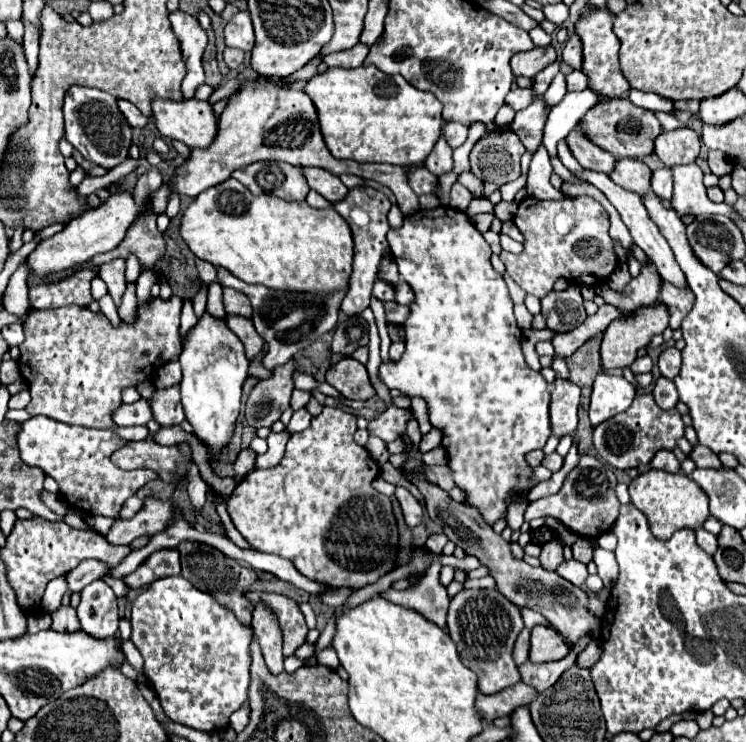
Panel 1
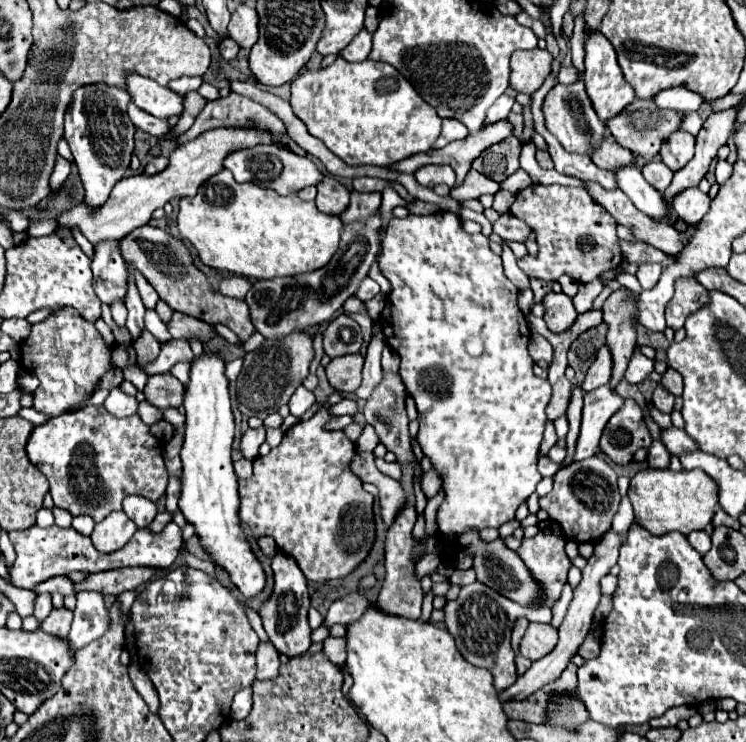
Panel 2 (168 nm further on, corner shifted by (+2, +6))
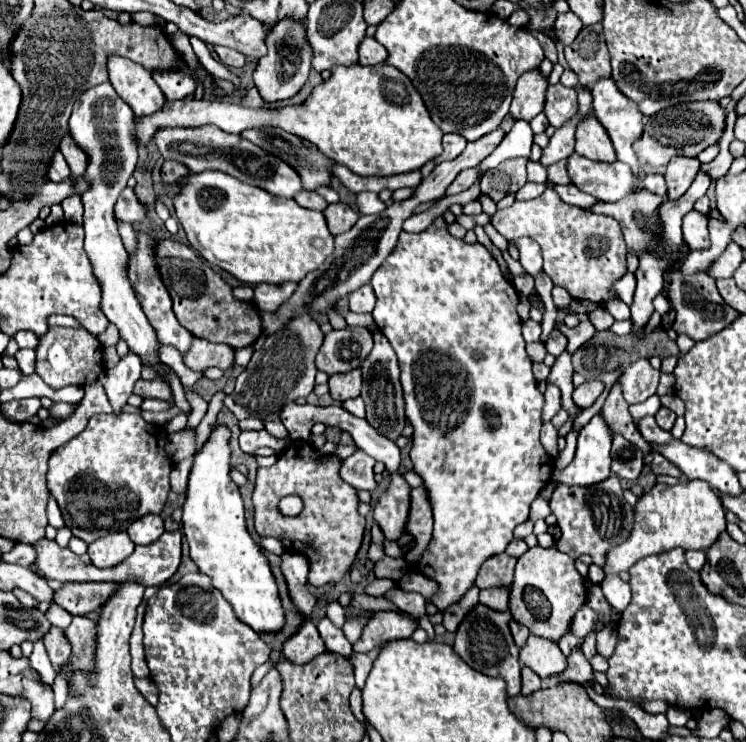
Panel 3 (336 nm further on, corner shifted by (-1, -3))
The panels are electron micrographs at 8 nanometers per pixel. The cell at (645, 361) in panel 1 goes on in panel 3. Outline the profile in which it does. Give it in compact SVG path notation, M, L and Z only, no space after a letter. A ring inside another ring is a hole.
M638 360L624 370L618 384L622 388L626 402L638 404L656 392L658 378L660 378L660 372L654 370L648 360Z

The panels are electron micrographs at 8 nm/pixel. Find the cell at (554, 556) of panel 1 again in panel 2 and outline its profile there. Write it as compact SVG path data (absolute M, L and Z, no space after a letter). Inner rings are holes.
M537 533L531 539L523 539L523 545L517 549L533 577L537 575L537 581L543 583L545 607L551 607L561 597L561 589L567 581L571 561L565 555L563 545L565 541L553 533Z

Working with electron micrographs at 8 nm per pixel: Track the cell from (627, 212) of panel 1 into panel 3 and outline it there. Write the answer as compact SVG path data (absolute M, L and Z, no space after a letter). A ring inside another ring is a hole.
M566 160L550 164L546 168L546 172L548 172L548 182L552 182L552 184L570 184L568 174L566 174Z

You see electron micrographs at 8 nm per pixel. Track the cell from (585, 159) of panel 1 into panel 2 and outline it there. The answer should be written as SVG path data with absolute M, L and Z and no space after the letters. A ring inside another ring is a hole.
M577 81L573 85L561 85L557 83L545 97L545 105L543 105L543 113L545 113L545 125L549 129L549 133L553 137L557 137L557 141L561 145L565 145L565 149L569 153L581 153L581 155L591 155L597 145L601 145L605 141L605 123L597 117L583 81Z

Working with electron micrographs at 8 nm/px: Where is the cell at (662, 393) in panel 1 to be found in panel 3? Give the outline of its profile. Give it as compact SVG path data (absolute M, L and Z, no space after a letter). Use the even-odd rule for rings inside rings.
M664 406L656 412L656 422L658 422L658 426L664 428L664 430L670 430L670 428L674 426L674 420L676 420L676 414L674 414L672 410L664 408Z

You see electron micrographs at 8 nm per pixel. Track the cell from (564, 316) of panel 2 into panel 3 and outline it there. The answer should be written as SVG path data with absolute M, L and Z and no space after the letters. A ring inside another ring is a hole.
M552 330L550 338L546 340L546 350L552 356L560 356L566 350L566 336L562 332L558 332L558 330Z

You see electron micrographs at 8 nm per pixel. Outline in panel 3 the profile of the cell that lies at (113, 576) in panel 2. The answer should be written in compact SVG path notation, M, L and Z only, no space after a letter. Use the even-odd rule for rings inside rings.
M68 582L54 592L54 602L74 616L86 616L108 600L114 586L114 582Z

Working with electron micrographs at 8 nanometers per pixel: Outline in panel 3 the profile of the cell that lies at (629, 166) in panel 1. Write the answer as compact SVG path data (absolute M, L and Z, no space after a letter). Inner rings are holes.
M592 110L588 116L584 116L584 120L580 120L576 128L576 152L584 154L586 158L594 158L596 162L616 160L612 140Z

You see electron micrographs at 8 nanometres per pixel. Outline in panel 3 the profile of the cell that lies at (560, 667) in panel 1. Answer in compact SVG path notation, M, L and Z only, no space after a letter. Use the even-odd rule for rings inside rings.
M522 666L522 694L528 696L528 694L532 694L532 692L536 692L536 690L540 690L540 688L542 688L540 676L534 674L530 668Z

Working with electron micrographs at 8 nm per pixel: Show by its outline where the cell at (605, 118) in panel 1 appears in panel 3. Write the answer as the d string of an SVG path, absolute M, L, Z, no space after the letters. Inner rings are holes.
M712 100L706 102L688 102L678 104L666 110L660 110L652 116L652 122L646 124L640 142L634 144L634 152L640 160L652 166L666 166L674 156L698 156L708 146L716 144L726 126L726 110Z

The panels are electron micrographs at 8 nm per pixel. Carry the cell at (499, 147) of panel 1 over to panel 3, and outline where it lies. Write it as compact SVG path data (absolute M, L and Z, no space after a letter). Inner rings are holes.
M526 158L504 160L498 168L488 170L482 178L482 194L500 202L506 194L518 192L526 184Z

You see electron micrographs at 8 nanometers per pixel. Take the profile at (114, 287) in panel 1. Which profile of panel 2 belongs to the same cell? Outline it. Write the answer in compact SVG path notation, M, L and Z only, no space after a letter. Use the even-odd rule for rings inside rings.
M113 301L111 303L111 315L115 319L117 325L125 325L125 317L127 317L127 309L123 301Z

